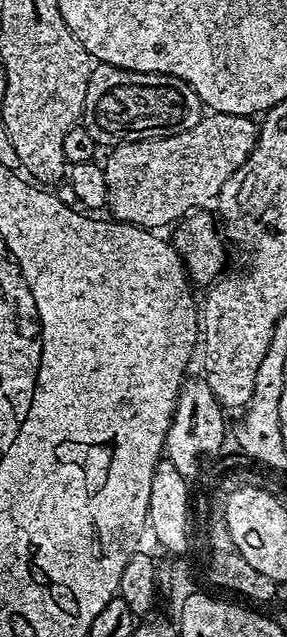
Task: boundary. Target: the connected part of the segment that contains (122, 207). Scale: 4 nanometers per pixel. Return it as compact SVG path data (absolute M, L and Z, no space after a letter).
M214 110L195 129L181 135L165 138L140 139L137 142L116 144L102 166L103 199L118 224L130 225L147 231L157 231L171 221L171 217L187 209L200 199L212 199L217 190L228 188L231 177L251 161L255 149L259 149L263 134L263 123L256 114L236 115Z

